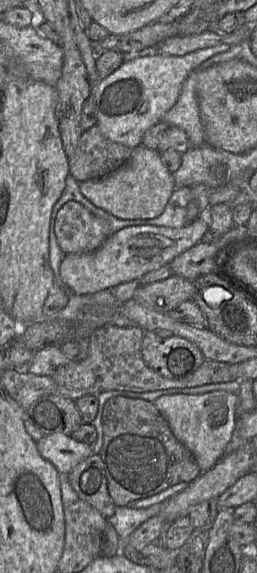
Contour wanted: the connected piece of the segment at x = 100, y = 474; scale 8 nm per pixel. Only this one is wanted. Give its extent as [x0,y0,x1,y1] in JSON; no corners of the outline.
[67,453,116,518]

